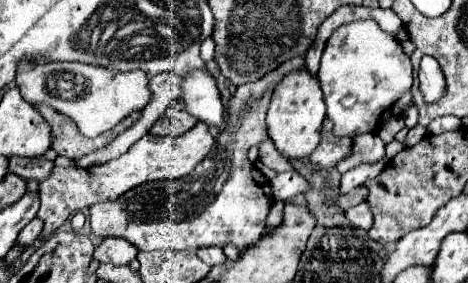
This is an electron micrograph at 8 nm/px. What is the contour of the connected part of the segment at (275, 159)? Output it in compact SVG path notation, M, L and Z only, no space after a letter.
M267 139L265 143L261 143L261 151L259 151L259 159L263 161L265 167L281 173L281 171L291 171L293 165L289 163L289 159L281 157L281 153L277 153L277 147L273 145L271 139Z

